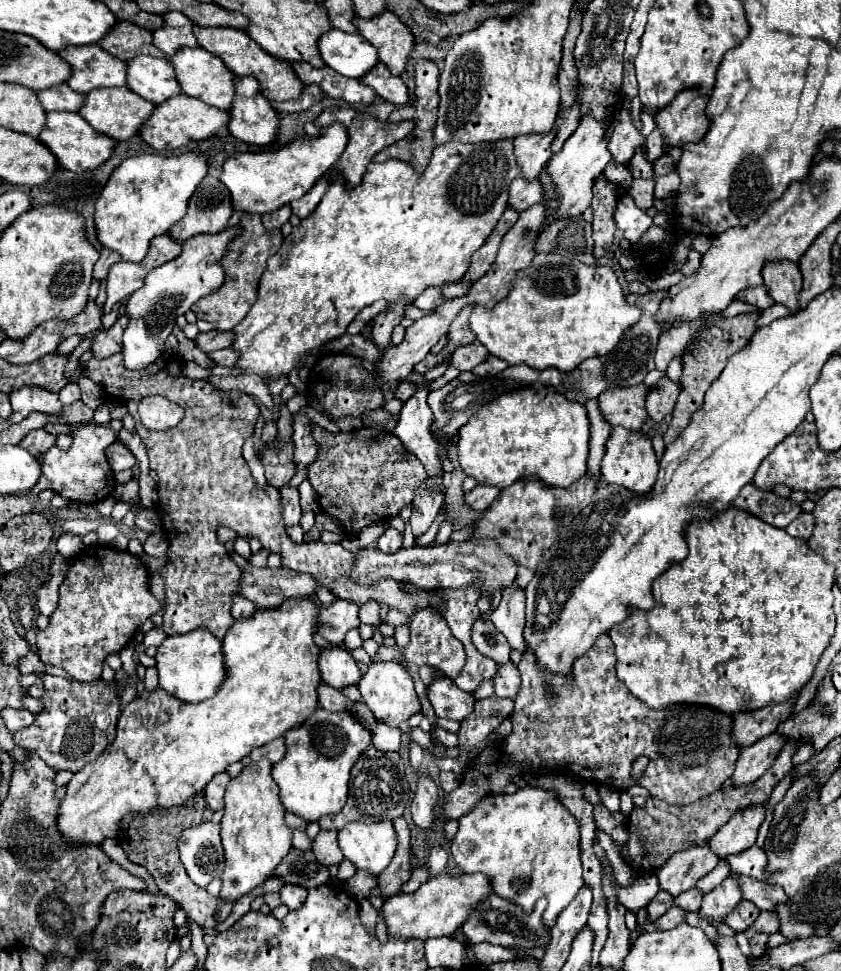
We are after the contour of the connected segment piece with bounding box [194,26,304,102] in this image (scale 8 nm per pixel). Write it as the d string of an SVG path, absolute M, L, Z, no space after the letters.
M194 28L196 40L198 44L212 52L214 56L218 56L236 76L254 76L260 82L262 94L272 100L272 102L284 102L284 100L294 100L298 96L302 96L304 92L304 84L300 82L300 78L296 78L296 72L292 70L292 66L284 60L278 60L274 56L270 56L268 52L264 52L260 46L256 46L256 42L252 42L252 38L244 32L244 30L234 30L234 28Z

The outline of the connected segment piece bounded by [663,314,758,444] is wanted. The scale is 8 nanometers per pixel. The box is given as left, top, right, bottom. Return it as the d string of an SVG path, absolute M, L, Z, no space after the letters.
M712 314L712 316L704 316L708 320L718 320L718 326L704 330L702 334L698 334L688 346L686 352L682 356L682 378L680 378L680 396L672 414L672 422L670 428L663 435L666 444L674 442L678 438L678 434L688 426L688 422L692 420L692 414L696 410L700 410L700 406L704 404L704 394L710 388L710 384L720 376L720 372L724 370L728 358L736 352L740 352L752 338L754 330L758 328L758 316L734 316L734 318L718 318L720 314Z

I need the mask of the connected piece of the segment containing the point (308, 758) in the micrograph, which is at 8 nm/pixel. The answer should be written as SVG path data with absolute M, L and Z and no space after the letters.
M316 708L312 718L308 722L288 730L286 738L286 756L272 766L272 778L280 788L280 800L288 812L294 812L296 816L304 818L306 822L320 820L326 814L336 814L342 810L348 798L348 780L350 770L354 762L360 758L360 754L372 744L372 734L366 730L354 714L350 712L330 712L324 708Z

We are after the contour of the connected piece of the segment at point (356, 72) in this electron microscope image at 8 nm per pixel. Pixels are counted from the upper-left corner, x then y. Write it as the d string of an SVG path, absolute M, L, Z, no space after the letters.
M336 28L318 40L318 48L326 66L348 78L364 78L380 62L374 46L364 36L346 34Z

